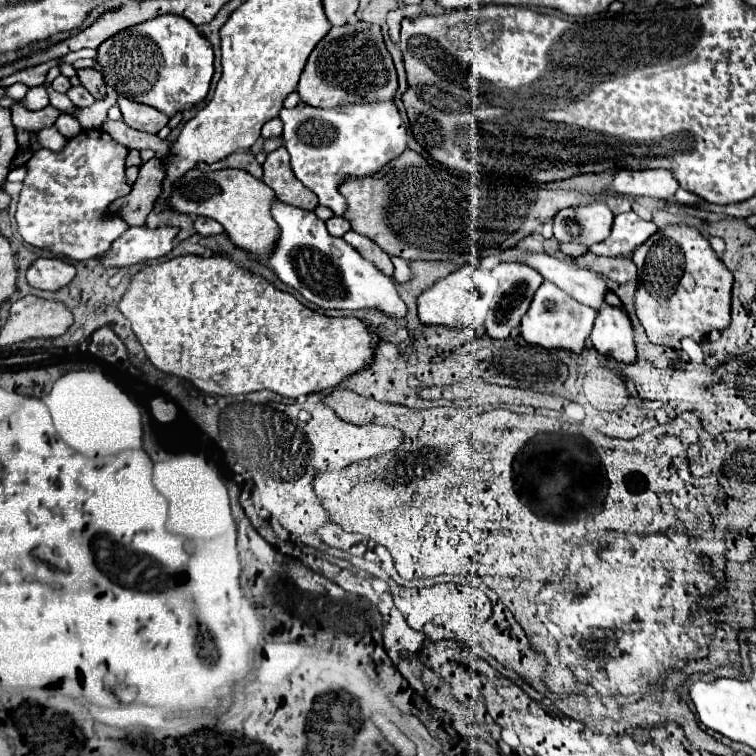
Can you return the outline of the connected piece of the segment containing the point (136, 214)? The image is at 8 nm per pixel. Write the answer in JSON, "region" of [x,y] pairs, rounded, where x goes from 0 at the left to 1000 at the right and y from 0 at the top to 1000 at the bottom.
{"region":[[[200,209],[187,217],[184,235],[176,243],[176,251],[147,270],[147,278],[160,280],[168,296],[187,299],[192,296],[194,283],[202,278],[205,265],[213,259],[213,238],[218,235],[218,217],[213,209]]]}

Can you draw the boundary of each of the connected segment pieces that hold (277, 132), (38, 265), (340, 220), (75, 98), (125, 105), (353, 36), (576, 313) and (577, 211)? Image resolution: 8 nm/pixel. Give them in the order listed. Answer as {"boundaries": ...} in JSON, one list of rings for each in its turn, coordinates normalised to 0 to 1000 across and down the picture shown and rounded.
{"boundaries":[[[[361,156],[358,161],[353,161],[348,169],[345,169],[345,180],[348,183],[358,183],[358,180],[372,180],[372,169],[374,169],[374,164],[372,164],[372,159],[369,156]]],[[[49,341],[36,357],[36,373],[54,384],[73,386],[91,376],[99,365],[99,352],[83,341]]],[[[438,286],[430,296],[433,296],[433,304],[438,312],[454,312],[459,304],[464,304],[462,294],[454,286]]],[[[94,114],[89,119],[89,127],[99,140],[123,140],[126,138],[126,130],[110,114]]],[[[157,130],[155,140],[163,151],[163,161],[179,172],[208,177],[224,161],[224,156],[216,148],[184,135],[173,135],[168,130]]],[[[480,26],[438,37],[433,48],[411,69],[396,106],[398,132],[419,143],[520,132],[522,119],[525,119],[525,98],[517,71],[512,69],[512,61],[507,56],[504,34]]],[[[718,373],[705,392],[705,399],[697,415],[689,423],[689,444],[700,455],[710,455],[718,460],[747,460],[755,466],[769,466],[776,458],[776,444],[784,434],[787,410],[774,402],[761,399],[750,386],[737,381],[731,373]]],[[[792,265],[784,270],[766,270],[745,275],[731,288],[731,312],[739,320],[766,320],[782,325],[795,320],[808,307],[811,280]]]]}

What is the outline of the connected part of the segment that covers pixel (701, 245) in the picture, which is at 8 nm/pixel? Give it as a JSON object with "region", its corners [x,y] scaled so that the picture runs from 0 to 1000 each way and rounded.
{"region":[[[880,299],[837,333],[837,347],[843,349],[845,378],[853,384],[840,392],[843,418],[864,455],[898,463],[906,444],[925,452],[943,434],[964,431],[970,365],[919,299]]]}

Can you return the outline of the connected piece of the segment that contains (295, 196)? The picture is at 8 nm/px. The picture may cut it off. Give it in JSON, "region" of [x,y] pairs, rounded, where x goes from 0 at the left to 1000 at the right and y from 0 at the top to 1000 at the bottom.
{"region":[[[372,193],[353,204],[348,217],[348,241],[364,254],[364,259],[385,272],[414,278],[419,272],[417,254],[406,254],[390,233],[385,233],[385,220],[380,212],[380,198]]]}

